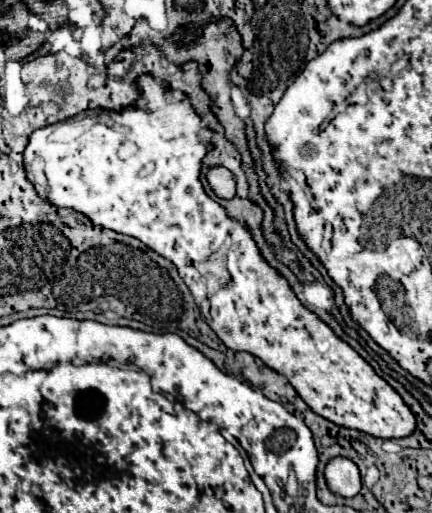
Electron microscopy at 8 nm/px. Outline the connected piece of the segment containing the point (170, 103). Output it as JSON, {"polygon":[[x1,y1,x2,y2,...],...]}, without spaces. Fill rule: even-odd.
{"polygon":[[142,74,136,84,140,90,136,102,122,110,92,110,88,116,94,114,96,118,92,118,94,122,88,126,86,120,62,120,30,134,24,150,24,168,38,196,58,208,72,208,84,214,94,226,138,238,178,268,178,274,194,294,196,304,200,304,206,296,206,278,202,272,194,272,192,266,224,248,230,282,210,296,208,326,230,350,244,350,258,356,266,366,280,372,316,414,338,426,354,428,376,438,406,438,414,434,416,416,400,394,384,378,380,378,350,344,340,340,326,322,322,322,296,298,288,280,262,258,254,236,248,236,248,232,240,228,244,222,232,220,228,212,204,192,200,170,202,158,210,150,214,132,198,116,188,94,162,80,154,80,148,74]]}

